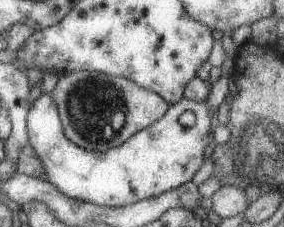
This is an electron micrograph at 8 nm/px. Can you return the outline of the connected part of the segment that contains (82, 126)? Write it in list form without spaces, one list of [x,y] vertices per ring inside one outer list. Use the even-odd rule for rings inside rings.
[[[87,70],[61,75],[51,95],[56,101],[67,139],[92,152],[119,147],[132,135],[161,119],[170,106],[158,93],[126,77]]]

